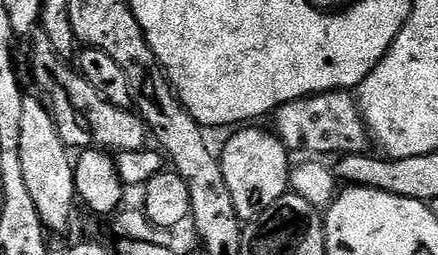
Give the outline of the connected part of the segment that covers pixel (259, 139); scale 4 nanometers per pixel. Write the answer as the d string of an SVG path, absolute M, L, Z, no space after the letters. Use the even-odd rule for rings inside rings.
M243 126L223 144L223 152L218 153L221 174L225 174L225 186L229 186L229 195L237 210L240 221L258 220L273 202L288 195L291 187L291 170L289 149L279 141L274 131L259 126Z

